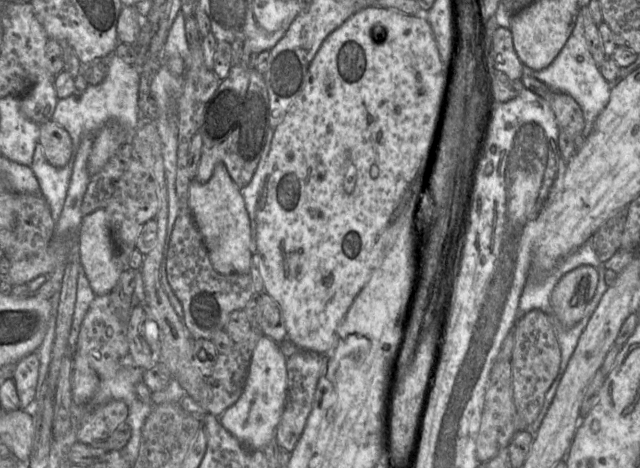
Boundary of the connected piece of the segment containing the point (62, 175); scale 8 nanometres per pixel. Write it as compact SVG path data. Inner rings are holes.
M41 144L36 145L30 166L39 183L42 195L46 199L54 223L58 222L66 199L75 155L72 154L64 167L54 167L46 159Z

